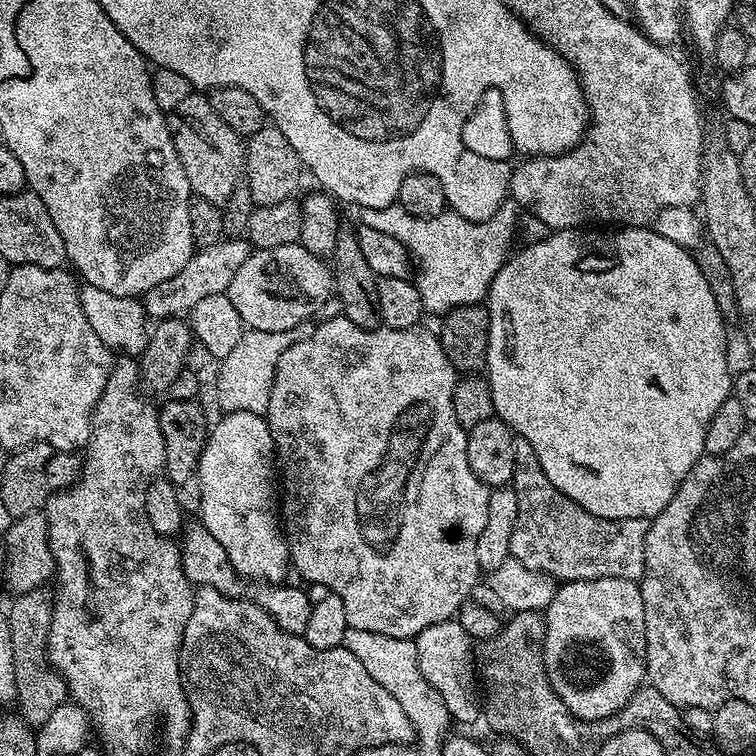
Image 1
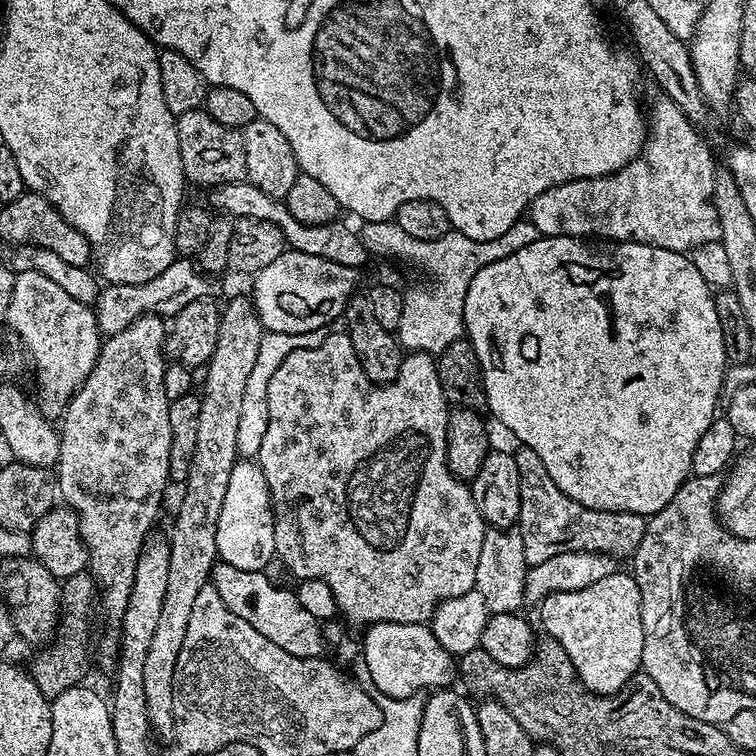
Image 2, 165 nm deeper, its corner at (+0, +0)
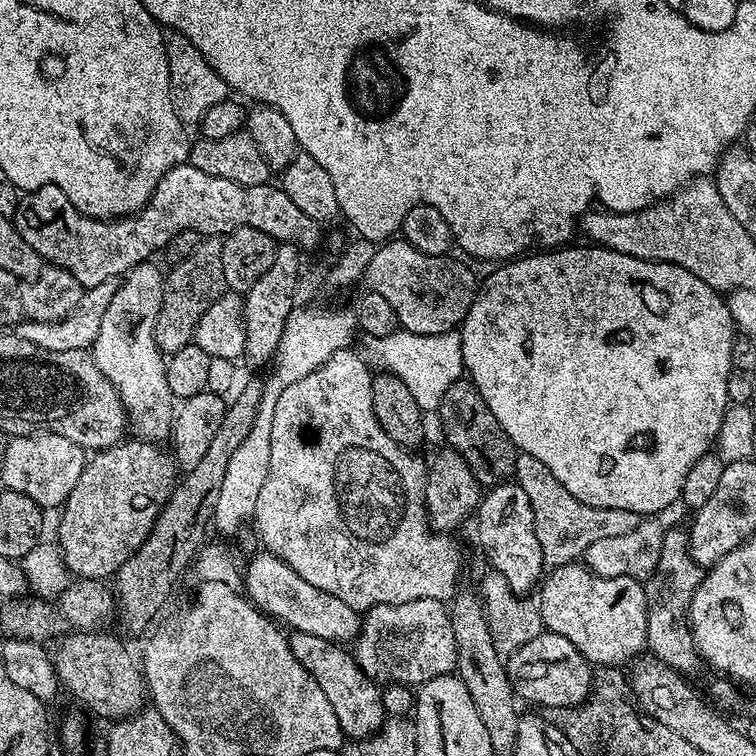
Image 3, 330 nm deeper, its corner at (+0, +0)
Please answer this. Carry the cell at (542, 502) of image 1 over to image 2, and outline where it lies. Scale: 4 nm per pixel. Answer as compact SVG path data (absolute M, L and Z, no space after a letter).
M523 446L517 449L514 455L518 462L518 482L520 483L518 531L522 538L522 550L526 554L526 562L529 566L546 562L554 558L554 554L563 552L597 552L613 558L621 558L620 556L628 558L638 550L646 534L648 525L646 517L633 512L594 510L582 506L582 502L574 502L574 498L558 490L554 478L546 474L546 466L542 466L542 458L538 458L534 450Z

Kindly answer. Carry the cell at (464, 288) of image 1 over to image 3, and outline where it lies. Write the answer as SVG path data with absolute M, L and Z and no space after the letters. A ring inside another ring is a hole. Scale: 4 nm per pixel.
M403 328L386 336L364 336L358 351L369 367L393 373L410 389L421 411L437 411L442 396L465 371L461 338L457 331L420 335ZM377 367L377 368L376 368Z

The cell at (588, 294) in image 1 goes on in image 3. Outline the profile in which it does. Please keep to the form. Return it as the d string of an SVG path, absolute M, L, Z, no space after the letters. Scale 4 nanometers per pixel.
M599 246L572 247L536 250L493 267L496 269L475 293L475 300L458 328L464 366L469 373L472 371L470 379L473 386L478 394L482 394L486 406L490 406L490 414L498 418L498 426L502 426L517 449L543 462L550 469L550 474L554 474L554 478L558 478L558 482L562 482L562 486L566 486L578 502L599 508L660 514L656 512L666 511L675 500L681 499L690 466L694 466L694 462L698 462L698 458L715 445L722 418L730 407L728 375L734 339L732 315L715 291L710 290L707 284L701 284L697 276L682 266L634 258Z

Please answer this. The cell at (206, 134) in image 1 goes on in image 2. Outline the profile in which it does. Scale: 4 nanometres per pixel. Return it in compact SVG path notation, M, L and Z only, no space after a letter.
M203 110L187 112L176 117L178 150L182 154L182 170L189 185L201 184L205 190L219 188L221 184L238 184L247 177L246 146L243 131L214 122Z

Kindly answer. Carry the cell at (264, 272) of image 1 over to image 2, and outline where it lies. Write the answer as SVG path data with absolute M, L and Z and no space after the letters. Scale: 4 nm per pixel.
M286 250L278 258L274 258L274 262L270 262L270 266L266 266L264 269L262 269L262 271L255 273L253 280L256 280L256 281L254 281L252 284L252 292L250 291L250 299L251 299L252 303L255 304L257 312L260 313L261 324L263 324L265 329L267 329L267 331L269 331L269 332L281 332L282 334L286 334L287 336L297 336L298 334L302 334L303 332L319 332L321 330L327 329L329 326L332 326L332 325L327 326L327 324L334 323L336 319L338 319L338 321L339 321L341 319L341 317L343 317L345 315L345 312L346 312L347 306L348 306L348 302L351 298L353 298L354 293L357 291L357 290L355 290L356 276L358 276L357 269L351 268L350 266L338 266L338 262L330 262L326 258L314 258L314 254L302 254L301 252L293 252L291 250Z

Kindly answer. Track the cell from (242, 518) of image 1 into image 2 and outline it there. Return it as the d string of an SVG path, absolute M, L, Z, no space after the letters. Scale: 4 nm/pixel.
M252 458L237 459L230 470L230 486L222 498L222 511L218 514L216 554L223 563L238 566L243 572L264 572L276 556L274 542L275 514L272 513L272 491L268 489L266 474Z

